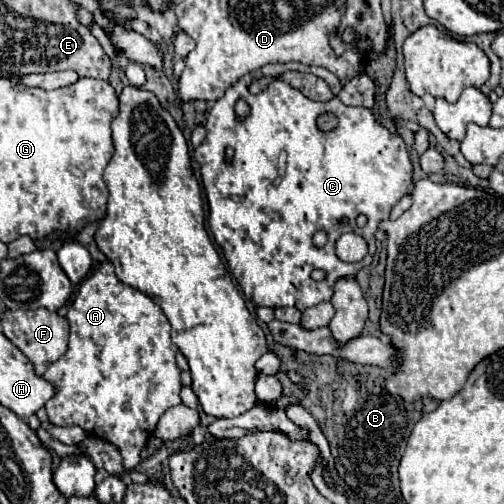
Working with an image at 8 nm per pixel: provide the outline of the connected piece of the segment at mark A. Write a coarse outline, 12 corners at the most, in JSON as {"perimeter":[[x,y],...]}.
{"perimeter":[[103,263],[49,365],[53,425],[125,469],[179,405],[161,307]]}

